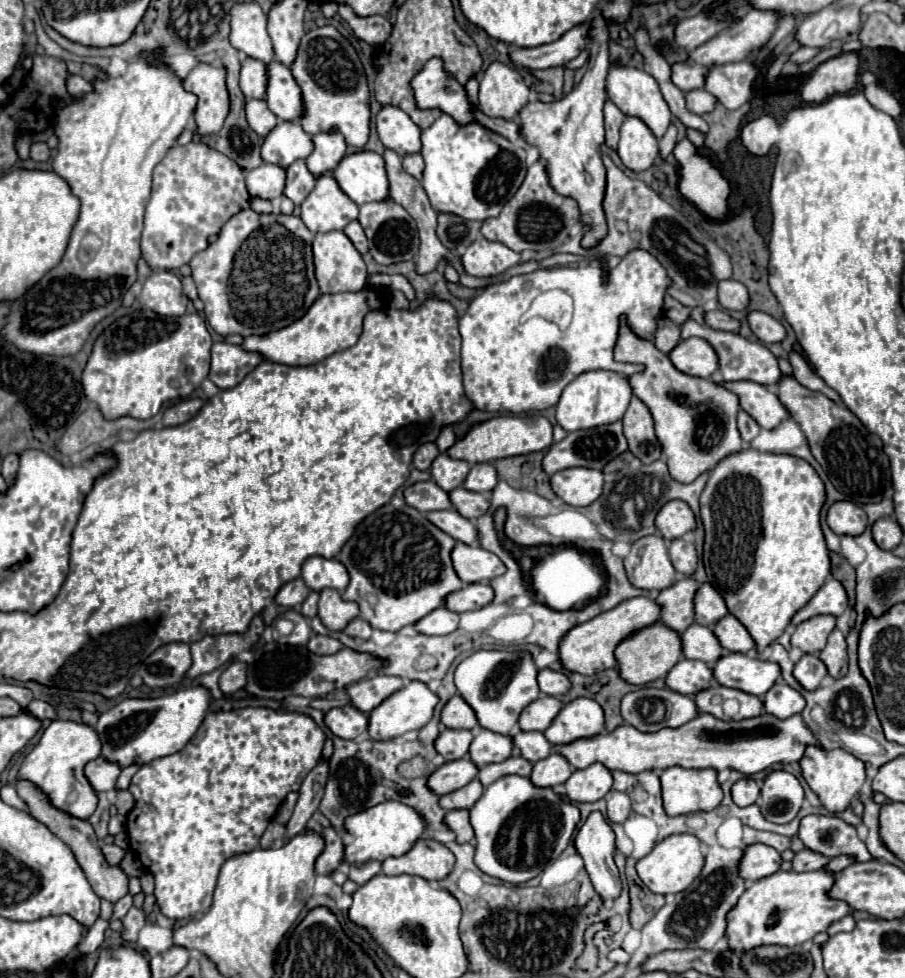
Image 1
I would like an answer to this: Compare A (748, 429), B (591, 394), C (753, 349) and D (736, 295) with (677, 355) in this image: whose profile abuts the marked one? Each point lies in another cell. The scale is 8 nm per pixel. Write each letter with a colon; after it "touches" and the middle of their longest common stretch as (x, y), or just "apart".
A: apart
B: apart
C: touches (710, 345)
D: apart

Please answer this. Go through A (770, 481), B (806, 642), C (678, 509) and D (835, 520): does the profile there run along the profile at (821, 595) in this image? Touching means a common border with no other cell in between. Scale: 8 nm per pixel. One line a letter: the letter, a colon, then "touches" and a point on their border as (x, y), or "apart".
A: touches (808, 600)
B: touches (816, 615)
C: apart
D: apart

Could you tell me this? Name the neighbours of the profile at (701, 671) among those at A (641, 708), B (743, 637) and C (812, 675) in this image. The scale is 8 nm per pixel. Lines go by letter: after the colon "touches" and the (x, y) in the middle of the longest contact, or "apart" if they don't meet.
A: touches (678, 691)
B: apart
C: apart

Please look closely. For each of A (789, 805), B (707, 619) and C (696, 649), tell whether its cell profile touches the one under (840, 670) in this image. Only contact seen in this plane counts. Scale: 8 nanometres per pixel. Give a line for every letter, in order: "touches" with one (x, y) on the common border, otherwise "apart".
A: apart
B: apart
C: apart

